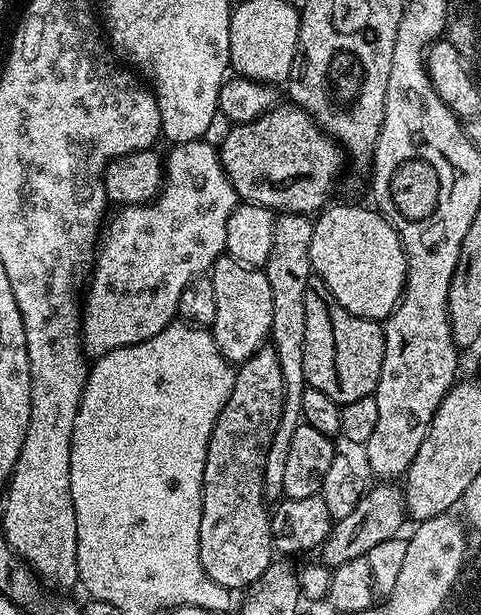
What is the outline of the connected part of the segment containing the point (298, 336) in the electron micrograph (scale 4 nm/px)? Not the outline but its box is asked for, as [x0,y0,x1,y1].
[263,213,314,503]

